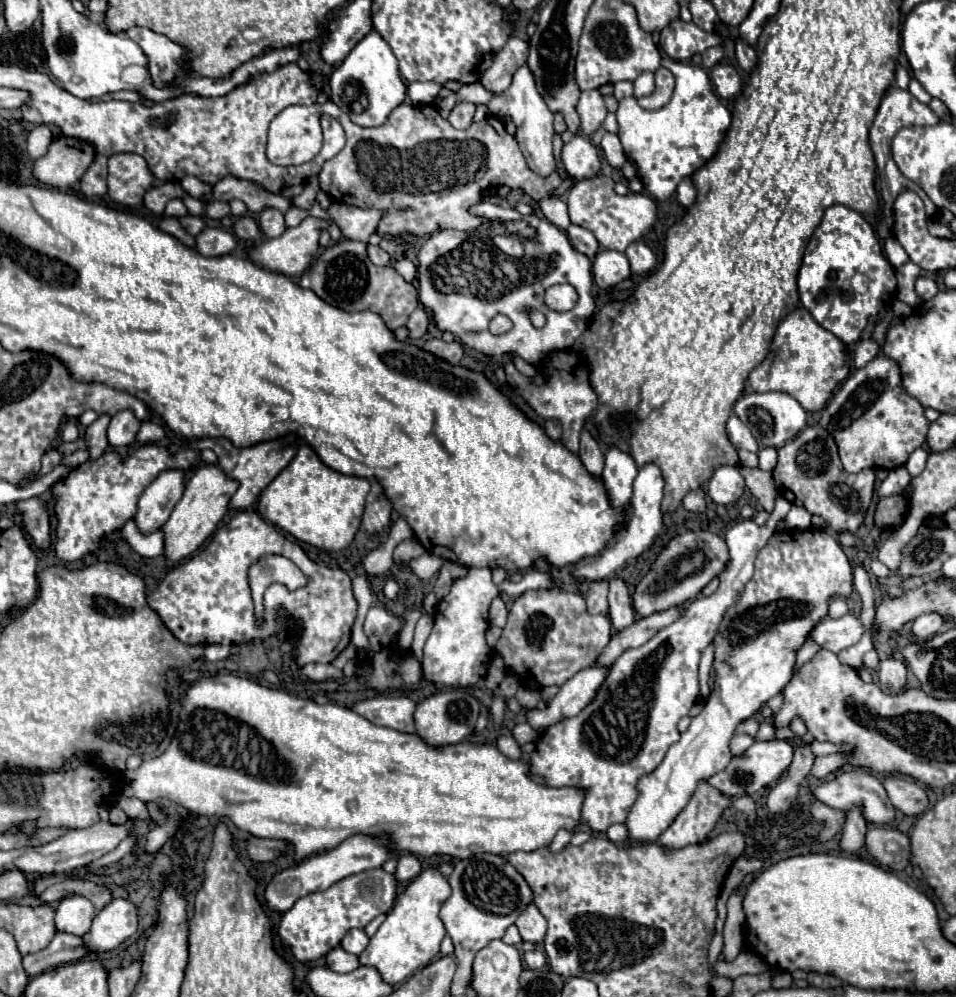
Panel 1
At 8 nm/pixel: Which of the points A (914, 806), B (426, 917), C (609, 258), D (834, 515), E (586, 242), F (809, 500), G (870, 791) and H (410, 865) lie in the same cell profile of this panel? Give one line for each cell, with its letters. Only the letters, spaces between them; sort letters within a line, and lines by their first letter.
A
B
C
D F
E
G
H

